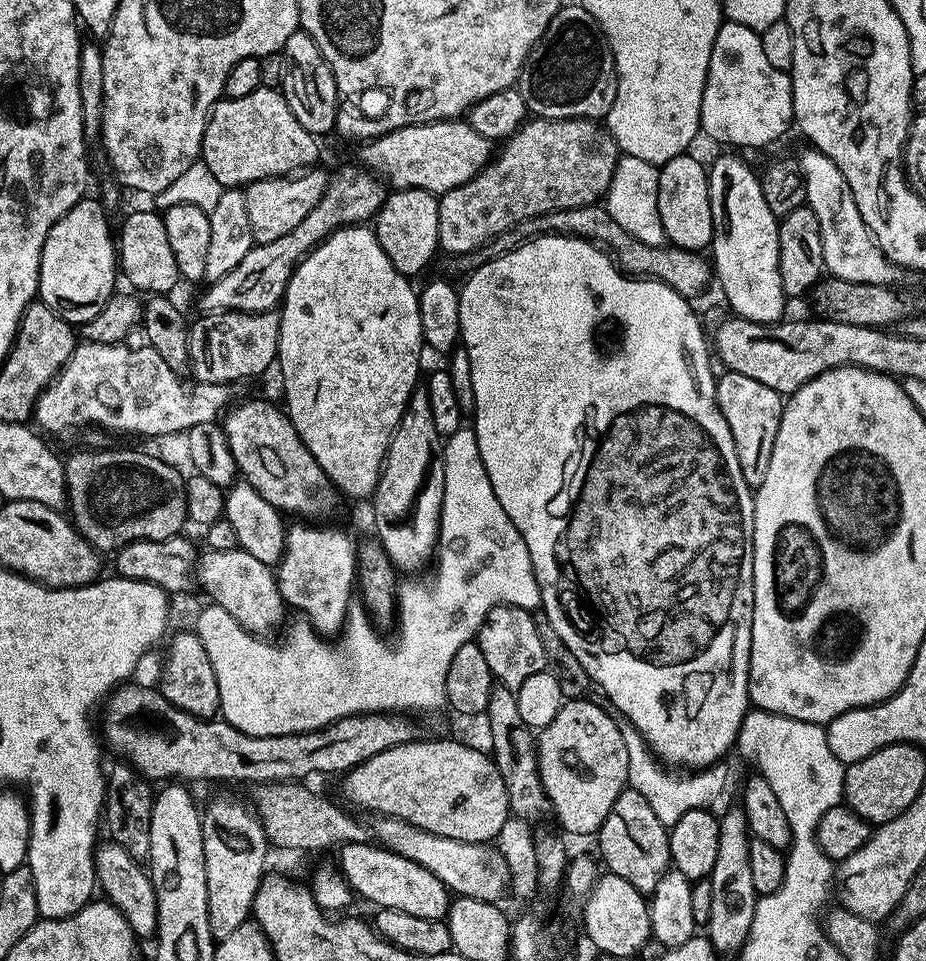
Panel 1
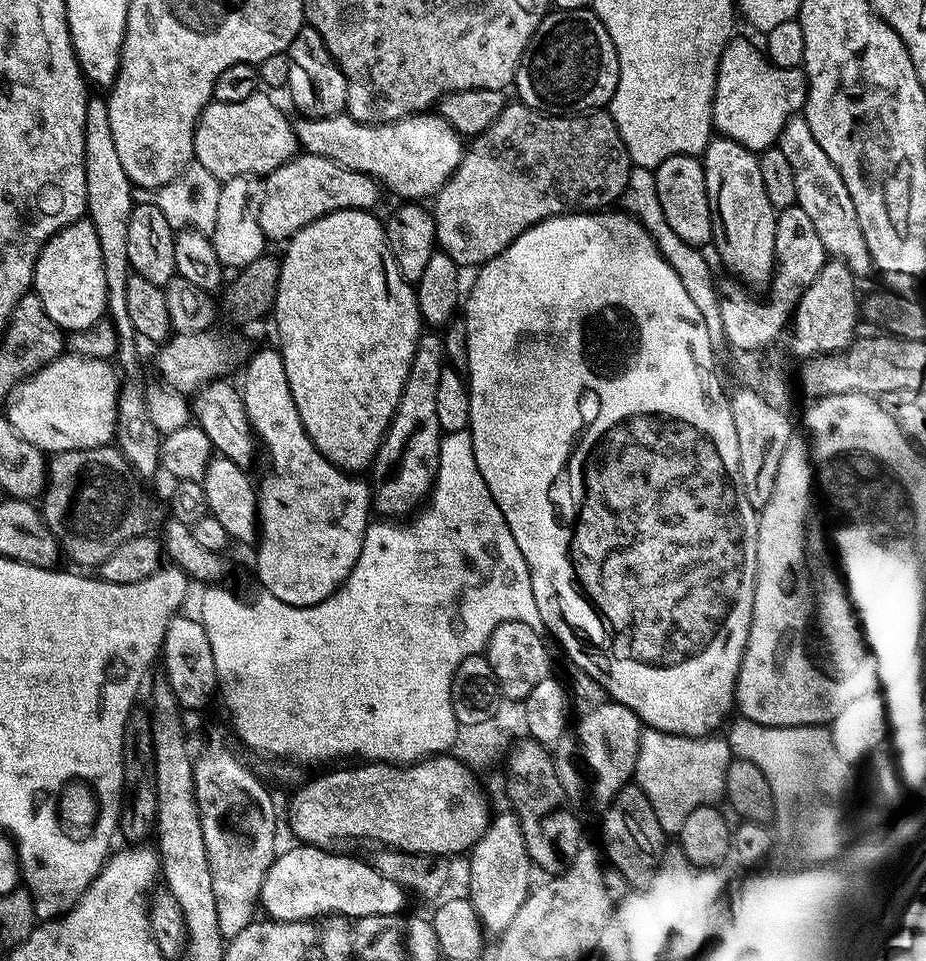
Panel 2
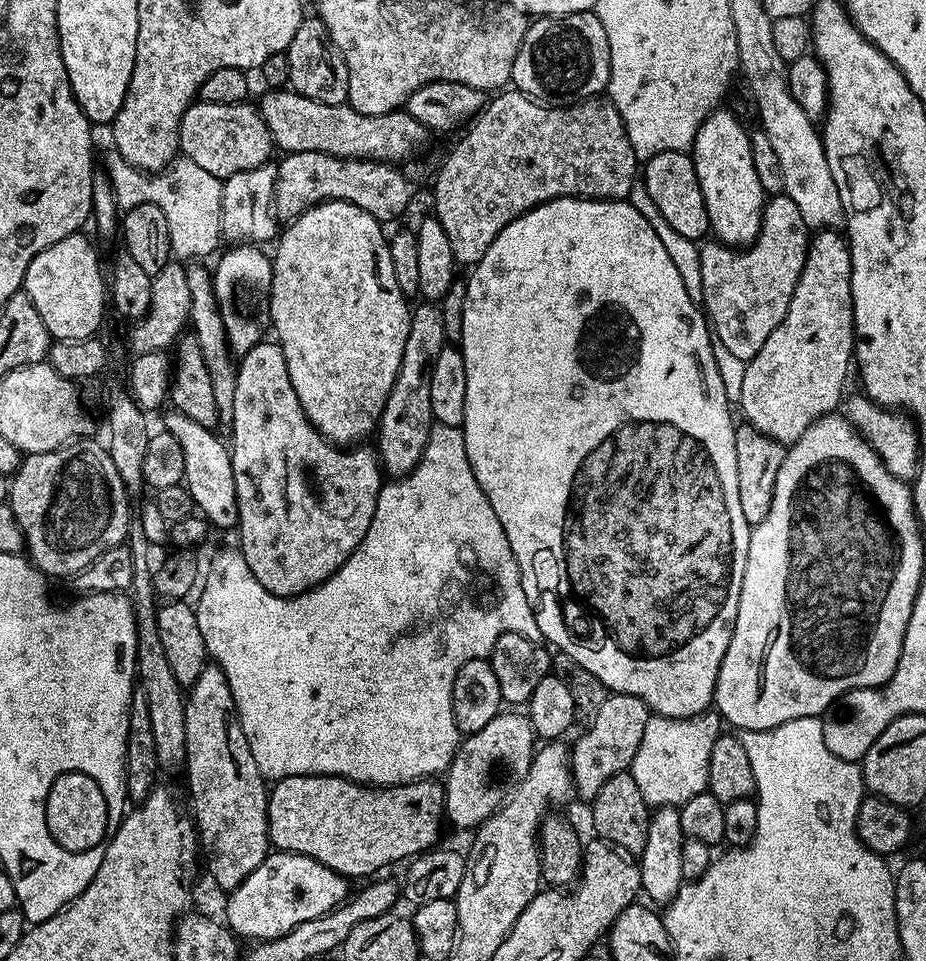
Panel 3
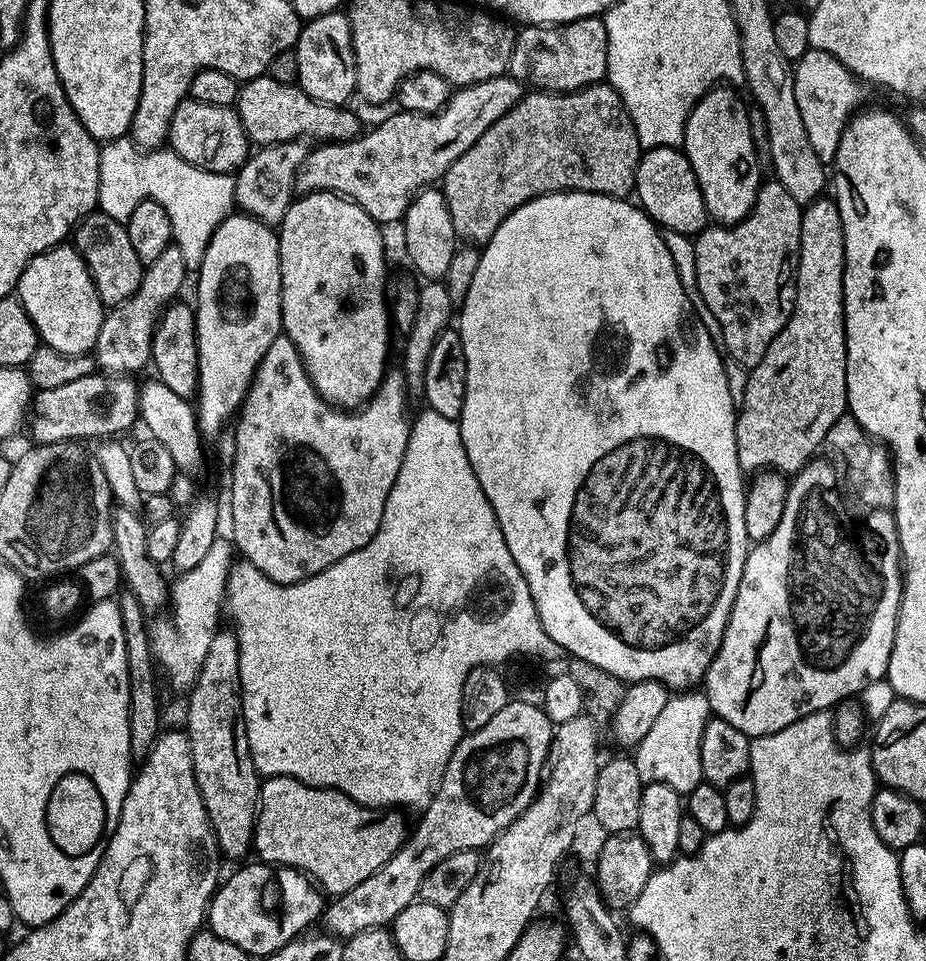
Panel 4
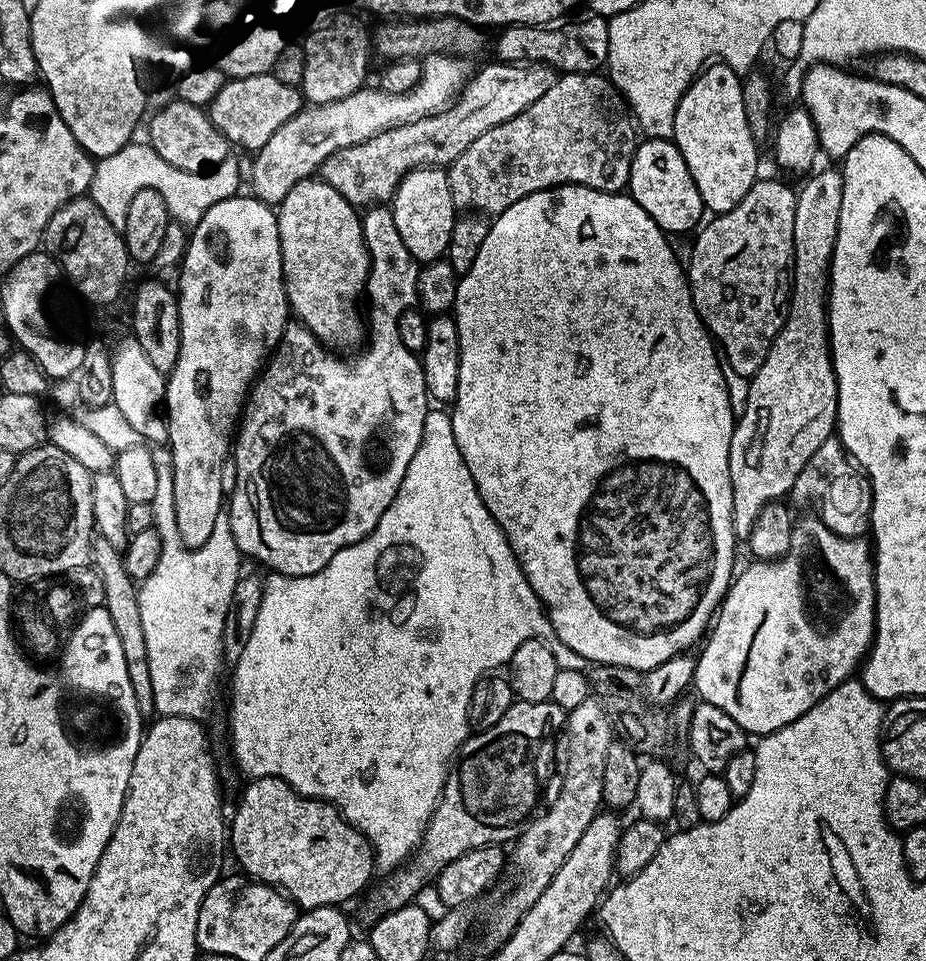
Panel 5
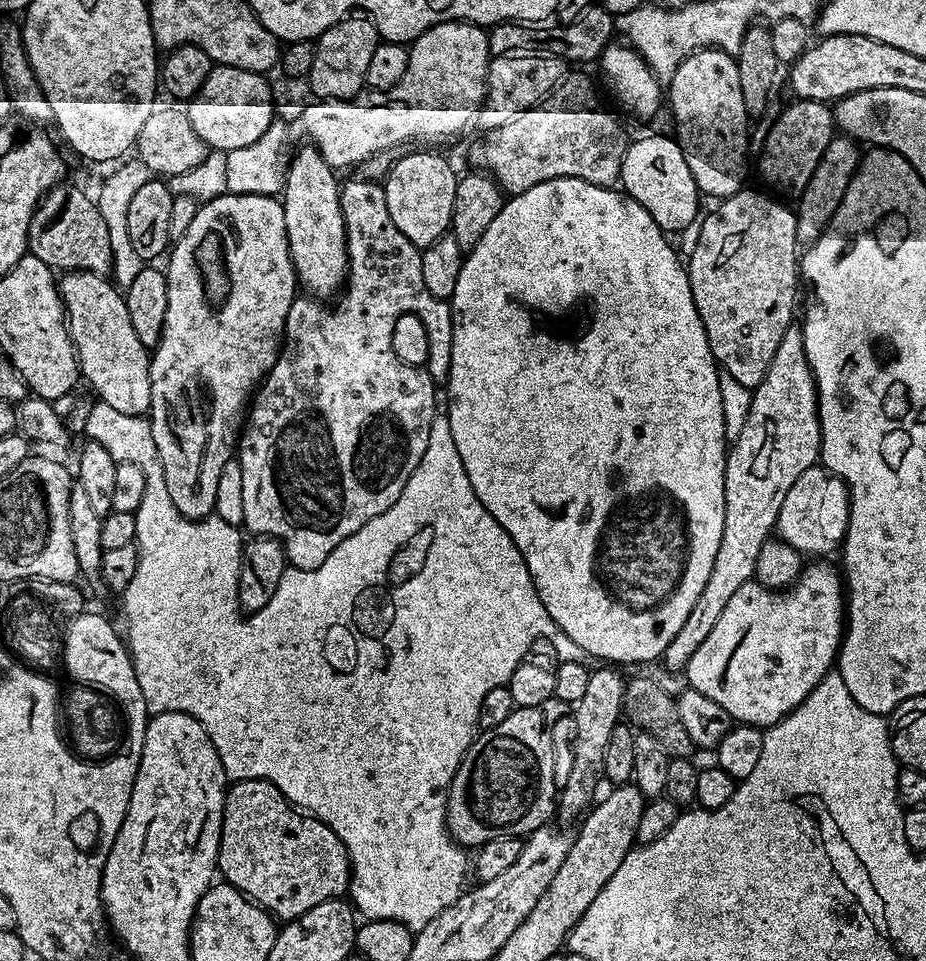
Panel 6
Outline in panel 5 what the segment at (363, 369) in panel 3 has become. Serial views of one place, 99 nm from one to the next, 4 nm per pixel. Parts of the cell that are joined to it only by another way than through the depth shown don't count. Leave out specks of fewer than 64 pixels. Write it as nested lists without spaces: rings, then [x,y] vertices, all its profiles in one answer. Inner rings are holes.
[[[309,178],[298,182],[298,186],[286,194],[278,206],[276,221],[280,235],[284,289],[291,315],[329,349],[352,348],[359,340],[361,343],[365,339],[366,328],[363,323],[359,324],[360,298],[362,302],[368,282],[368,247],[364,241],[361,213],[346,198],[342,198],[334,186],[319,178]]]

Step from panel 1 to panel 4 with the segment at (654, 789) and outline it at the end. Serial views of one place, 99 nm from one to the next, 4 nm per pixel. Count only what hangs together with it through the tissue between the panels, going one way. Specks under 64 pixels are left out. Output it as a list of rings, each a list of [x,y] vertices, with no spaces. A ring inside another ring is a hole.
[[[684,690],[671,695],[665,709],[658,714],[657,721],[650,726],[649,733],[635,747],[633,760],[638,766],[639,777],[645,783],[669,785],[682,796],[686,796],[696,785],[703,783],[702,730],[711,716],[707,693],[700,690]]]

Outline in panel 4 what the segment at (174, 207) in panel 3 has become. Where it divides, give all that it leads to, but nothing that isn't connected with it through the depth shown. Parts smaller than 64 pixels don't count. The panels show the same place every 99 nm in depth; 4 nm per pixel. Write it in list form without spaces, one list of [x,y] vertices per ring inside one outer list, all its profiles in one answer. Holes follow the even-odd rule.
[[[131,139],[110,140],[101,147],[100,165],[98,166],[98,198],[99,211],[110,218],[127,222],[134,206],[143,200],[153,200],[165,206],[173,206],[183,198],[188,204],[196,204],[196,253],[197,257],[206,254],[206,246],[214,234],[214,230],[230,215],[236,203],[234,186],[235,175],[226,172],[207,172],[198,166],[190,166],[190,162],[183,160],[177,152],[171,150],[141,150],[132,143]]]

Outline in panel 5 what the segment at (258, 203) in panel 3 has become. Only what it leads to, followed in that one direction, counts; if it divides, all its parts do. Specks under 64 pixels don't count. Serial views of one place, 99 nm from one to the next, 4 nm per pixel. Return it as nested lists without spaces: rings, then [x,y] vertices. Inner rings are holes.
[[[429,56],[423,61],[420,81],[406,94],[386,94],[378,86],[365,86],[341,100],[329,104],[301,107],[290,122],[278,126],[278,131],[251,157],[251,195],[263,204],[279,206],[298,186],[309,179],[330,154],[346,146],[358,146],[391,128],[432,116],[452,107],[452,101],[464,91],[470,79],[469,61],[458,56]]]

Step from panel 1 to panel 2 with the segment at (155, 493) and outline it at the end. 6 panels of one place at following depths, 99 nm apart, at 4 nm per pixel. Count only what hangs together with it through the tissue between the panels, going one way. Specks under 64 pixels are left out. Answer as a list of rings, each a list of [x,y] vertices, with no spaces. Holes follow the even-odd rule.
[[[105,446],[103,448],[83,448],[82,450],[66,450],[55,453],[47,461],[46,479],[42,493],[42,515],[46,526],[60,543],[60,551],[69,556],[76,565],[84,570],[92,570],[100,565],[117,546],[122,546],[135,536],[145,535],[148,524],[148,512],[144,509],[144,500],[140,497],[137,477],[124,460],[119,448]]]

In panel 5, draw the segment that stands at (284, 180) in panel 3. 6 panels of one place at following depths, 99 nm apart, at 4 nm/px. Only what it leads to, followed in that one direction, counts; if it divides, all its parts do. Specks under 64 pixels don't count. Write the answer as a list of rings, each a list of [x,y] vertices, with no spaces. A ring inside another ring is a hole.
[[[495,62],[488,64],[480,73],[473,75],[468,83],[464,85],[464,91],[452,101],[452,107],[436,112],[426,118],[418,118],[414,122],[406,122],[397,128],[386,130],[358,146],[346,146],[326,162],[322,162],[318,169],[319,179],[325,180],[342,198],[346,198],[353,206],[384,206],[391,201],[393,194],[398,190],[402,178],[406,173],[414,171],[415,168],[434,168],[437,166],[447,166],[470,146],[470,142],[475,142],[477,138],[482,138],[486,130],[494,130],[494,126],[502,126],[502,122],[510,122],[514,114],[522,114],[526,106],[531,106],[533,102],[538,102],[550,86],[554,86],[557,78],[557,71],[548,64],[534,64],[525,62],[522,64],[506,64]]]

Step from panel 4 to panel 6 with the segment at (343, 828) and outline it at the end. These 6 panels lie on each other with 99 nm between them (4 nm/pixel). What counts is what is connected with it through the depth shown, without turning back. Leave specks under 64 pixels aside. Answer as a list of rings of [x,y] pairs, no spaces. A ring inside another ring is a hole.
[[[238,780],[225,791],[216,867],[223,883],[247,894],[252,903],[271,912],[280,922],[297,920],[306,910],[343,897],[352,882],[352,861],[338,834],[316,817],[297,810],[269,780]]]

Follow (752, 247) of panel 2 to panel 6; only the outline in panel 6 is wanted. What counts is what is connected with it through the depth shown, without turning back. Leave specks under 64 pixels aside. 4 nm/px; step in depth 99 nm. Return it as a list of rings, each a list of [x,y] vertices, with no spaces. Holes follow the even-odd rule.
[[[701,48],[699,52],[690,54],[678,66],[667,85],[666,100],[667,103],[668,100],[672,103],[670,115],[674,125],[674,138],[680,144],[682,154],[686,158],[686,166],[690,166],[690,174],[694,174],[694,182],[701,193],[705,197],[716,196],[715,199],[721,201],[745,187],[744,155],[748,152],[750,117],[742,102],[742,86],[738,79],[735,59],[717,48]]]

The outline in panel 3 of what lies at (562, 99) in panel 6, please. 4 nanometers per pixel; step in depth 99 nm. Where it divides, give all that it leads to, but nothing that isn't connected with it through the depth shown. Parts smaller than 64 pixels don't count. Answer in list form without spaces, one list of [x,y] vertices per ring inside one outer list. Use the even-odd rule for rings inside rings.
[[[504,90],[487,101],[484,111],[467,125],[464,137],[453,146],[448,152],[448,157],[444,160],[444,165],[440,168],[440,173],[436,176],[436,212],[434,219],[442,222],[442,230],[446,230],[446,238],[450,238],[450,250],[454,250],[454,258],[457,265],[475,266],[490,250],[490,242],[510,226],[522,214],[526,214],[532,208],[537,208],[540,204],[545,204],[551,200],[560,200],[564,196],[575,196],[577,198],[587,198],[589,200],[628,200],[632,195],[633,186],[638,183],[638,161],[634,150],[630,146],[630,138],[626,138],[626,130],[622,118],[618,114],[616,107],[607,98],[593,98],[584,100],[581,104],[572,104],[569,108],[549,108],[546,104],[539,104],[536,100],[531,100],[529,96],[515,90]]]

